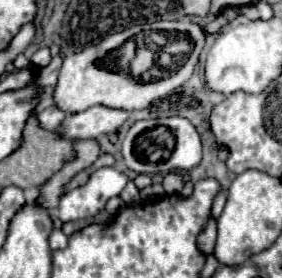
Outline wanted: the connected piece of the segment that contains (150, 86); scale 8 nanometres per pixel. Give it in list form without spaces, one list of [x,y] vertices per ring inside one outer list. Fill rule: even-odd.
[[[159,21],[159,31],[179,31],[179,33],[187,33],[191,37],[191,41],[195,43],[193,51],[189,53],[187,63],[175,71],[169,77],[157,79],[157,81],[149,81],[149,83],[139,83],[135,81],[129,73],[121,73],[121,71],[113,71],[105,65],[99,65],[101,59],[105,59],[111,51],[119,49],[128,39],[134,37],[142,31],[141,25],[135,27],[127,27],[120,32],[107,33],[107,37],[103,37],[103,41],[99,45],[91,45],[87,49],[75,55],[67,55],[63,59],[63,67],[59,71],[59,81],[53,93],[53,99],[57,103],[57,107],[61,107],[65,113],[79,113],[85,111],[87,107],[93,105],[105,105],[105,107],[113,107],[113,109],[125,109],[125,111],[135,111],[135,109],[145,109],[149,107],[153,101],[169,97],[177,87],[181,87],[195,71],[199,53],[205,47],[205,31],[197,25],[197,23],[189,23],[189,21]],[[83,81],[83,83],[81,83]]]

